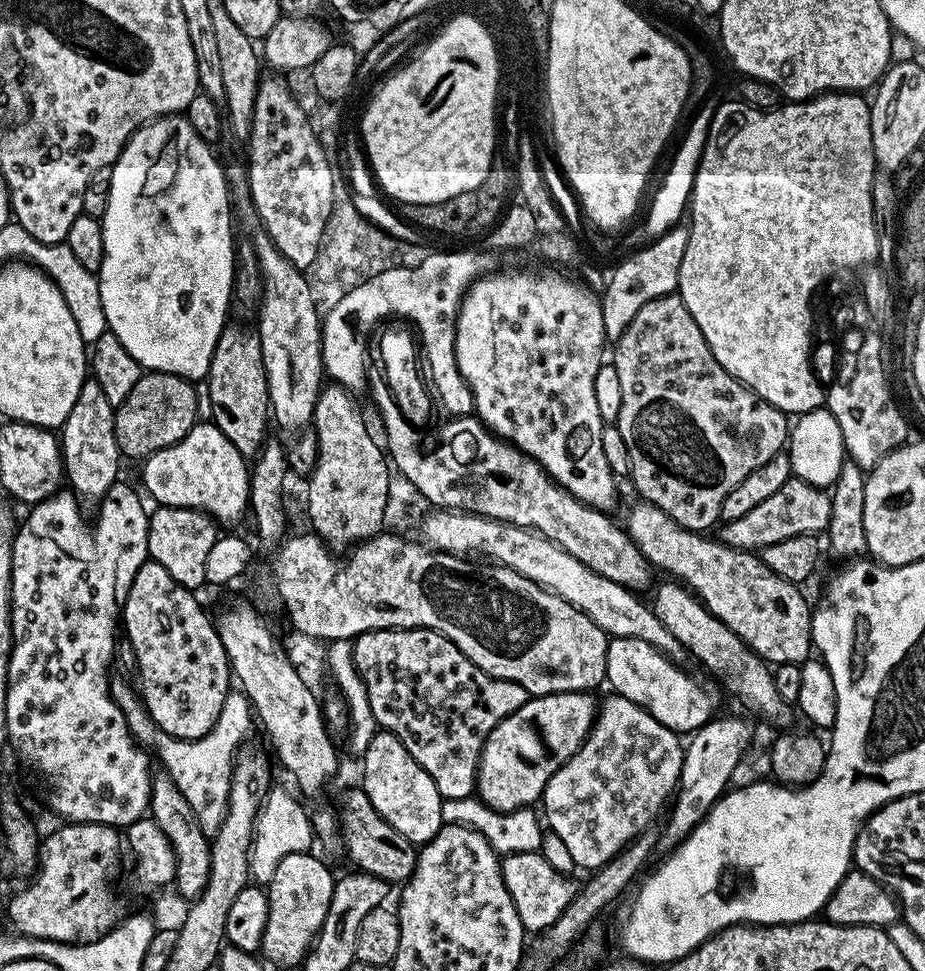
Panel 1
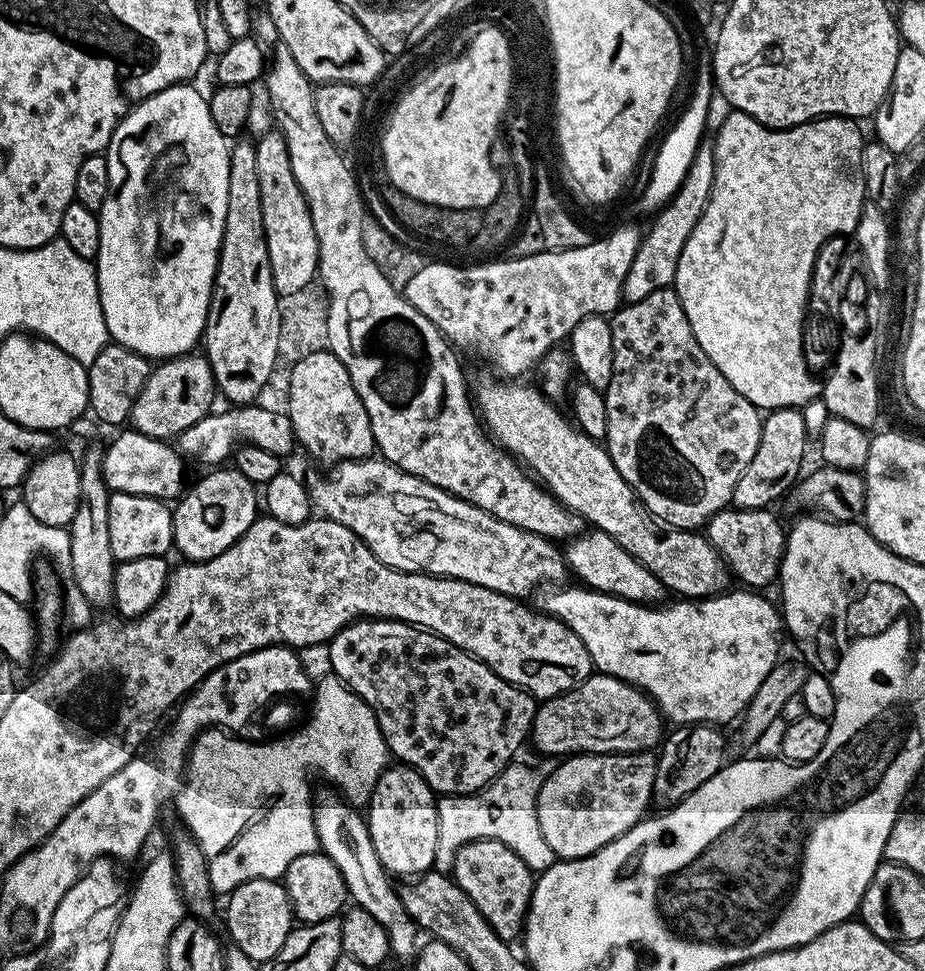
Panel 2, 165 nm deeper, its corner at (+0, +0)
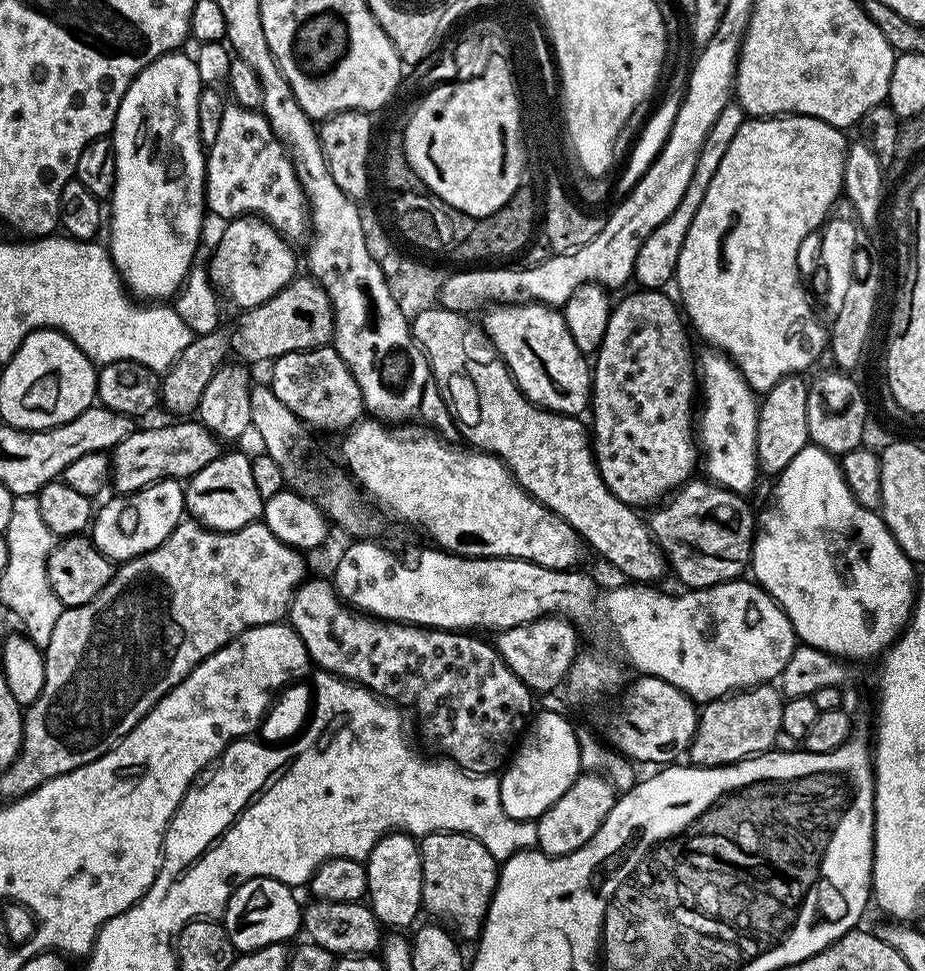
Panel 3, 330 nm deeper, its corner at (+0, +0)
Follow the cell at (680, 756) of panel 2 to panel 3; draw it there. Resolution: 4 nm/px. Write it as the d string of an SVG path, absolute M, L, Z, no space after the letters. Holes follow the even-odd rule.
M775 683L758 684L726 696L719 696L699 709L694 738L686 753L686 760L694 768L717 768L737 764L739 760L751 760L763 752L773 751L782 726L782 706L786 697Z

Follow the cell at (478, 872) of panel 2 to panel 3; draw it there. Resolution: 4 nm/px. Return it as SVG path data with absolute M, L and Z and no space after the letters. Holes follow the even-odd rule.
M432 832L429 834L429 836L423 837L423 839L419 841L419 846L420 857L422 858L422 898L420 899L420 903L422 905L423 911L425 913L429 912L429 914L432 915L429 917L443 922L449 929L454 930L455 935L459 937L461 941L475 941L477 937L479 937L480 931L484 929L484 919L488 913L490 902L494 898L496 884L500 881L500 864L494 858L494 854L490 854L490 850L486 850L486 846L482 846L482 842L478 838L467 836L461 832Z

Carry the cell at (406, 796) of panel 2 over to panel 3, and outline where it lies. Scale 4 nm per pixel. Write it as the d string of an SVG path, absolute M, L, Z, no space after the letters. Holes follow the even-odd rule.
M399 830L389 831L366 857L366 867L368 869L366 900L377 920L388 930L411 929L417 923L416 915L421 915L422 912L420 903L422 858L417 837L409 836L407 832Z

